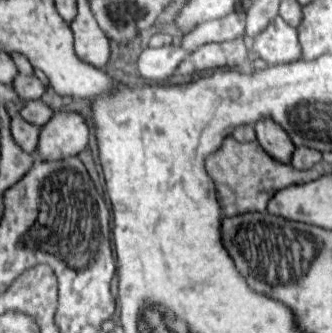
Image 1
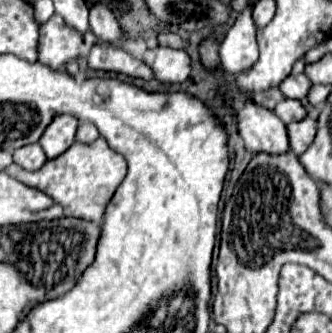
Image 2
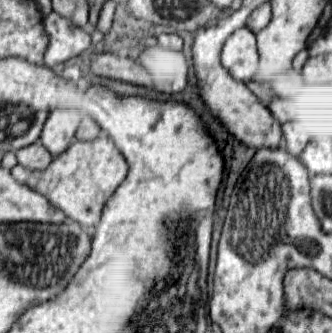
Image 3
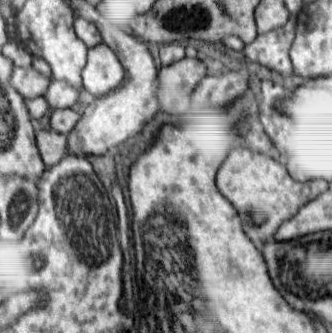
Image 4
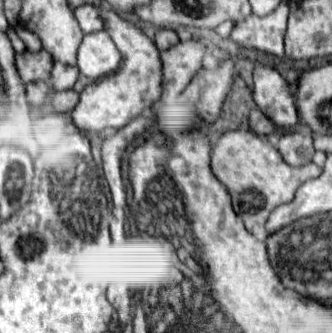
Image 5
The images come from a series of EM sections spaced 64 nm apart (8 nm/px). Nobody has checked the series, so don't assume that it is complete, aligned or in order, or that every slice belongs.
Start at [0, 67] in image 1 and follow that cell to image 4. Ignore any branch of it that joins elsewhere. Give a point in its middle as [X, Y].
[26, 82]

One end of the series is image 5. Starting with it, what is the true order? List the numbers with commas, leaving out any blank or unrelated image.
5, 4, 3, 2, 1

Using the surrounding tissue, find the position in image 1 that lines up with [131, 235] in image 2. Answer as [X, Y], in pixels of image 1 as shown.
[200, 235]

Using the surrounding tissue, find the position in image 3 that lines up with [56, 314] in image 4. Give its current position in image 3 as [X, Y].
[287, 302]

